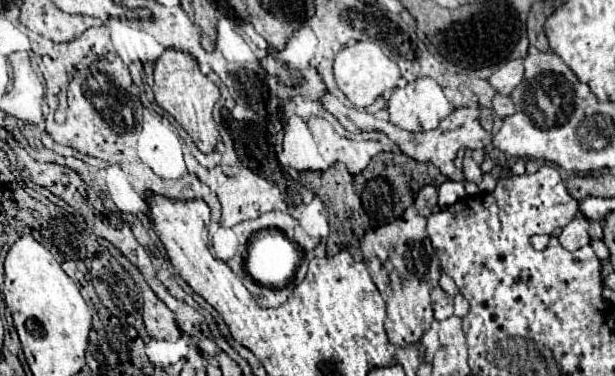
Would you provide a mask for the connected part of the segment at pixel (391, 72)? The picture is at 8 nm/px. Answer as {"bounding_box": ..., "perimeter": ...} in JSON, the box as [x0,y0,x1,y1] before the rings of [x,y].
{"bounding_box":[335,42,401,108],"perimeter":[[[355,42],[345,46],[337,58],[335,58],[335,82],[339,86],[339,90],[349,98],[351,104],[355,104],[357,108],[365,108],[369,104],[373,104],[385,90],[393,90],[397,88],[397,82],[401,78],[399,68],[395,62],[391,62],[377,44],[373,42]]]}

